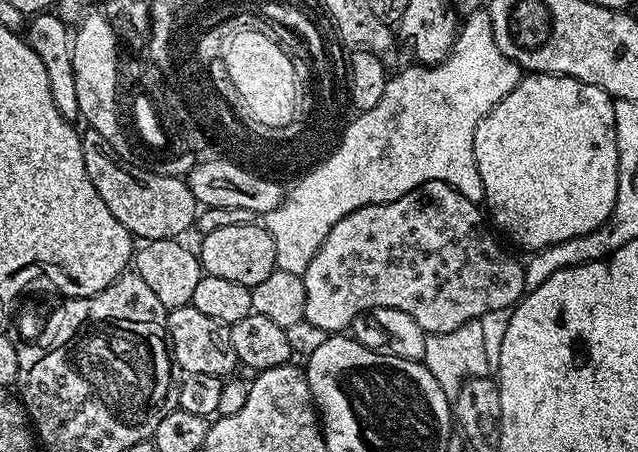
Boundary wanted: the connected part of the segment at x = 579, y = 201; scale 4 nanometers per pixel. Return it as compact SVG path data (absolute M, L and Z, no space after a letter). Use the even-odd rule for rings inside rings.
M534 72L522 75L515 90L511 90L511 94L507 94L507 98L503 98L503 102L494 106L479 122L479 126L475 130L473 153L479 170L479 178L483 182L485 191L484 207L487 209L492 223L498 229L501 227L519 247L529 248L530 253L540 252L542 248L550 248L559 242L586 236L604 229L608 225L611 214L615 210L617 191L619 190L619 150L617 149L617 127L615 126L613 101L614 97L594 84L588 84L570 76L555 76L551 72Z

